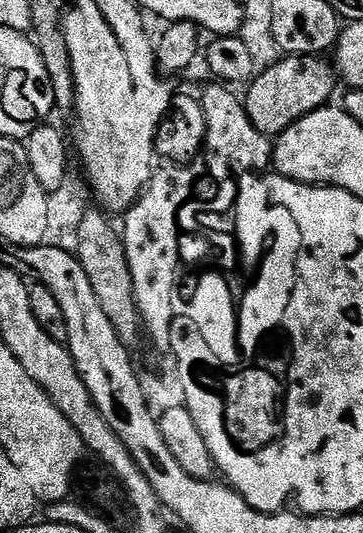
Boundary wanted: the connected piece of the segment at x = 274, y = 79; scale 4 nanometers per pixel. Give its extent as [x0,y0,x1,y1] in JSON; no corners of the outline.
[245,55,337,137]

